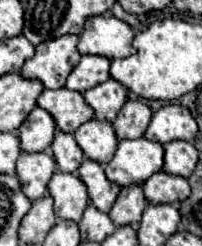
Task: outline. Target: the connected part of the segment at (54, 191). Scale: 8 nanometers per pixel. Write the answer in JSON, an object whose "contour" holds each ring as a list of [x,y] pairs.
{"contour":[[[56,172],[48,182],[48,192],[54,200],[54,212],[58,218],[78,222],[88,206],[88,192],[76,174]]]}

